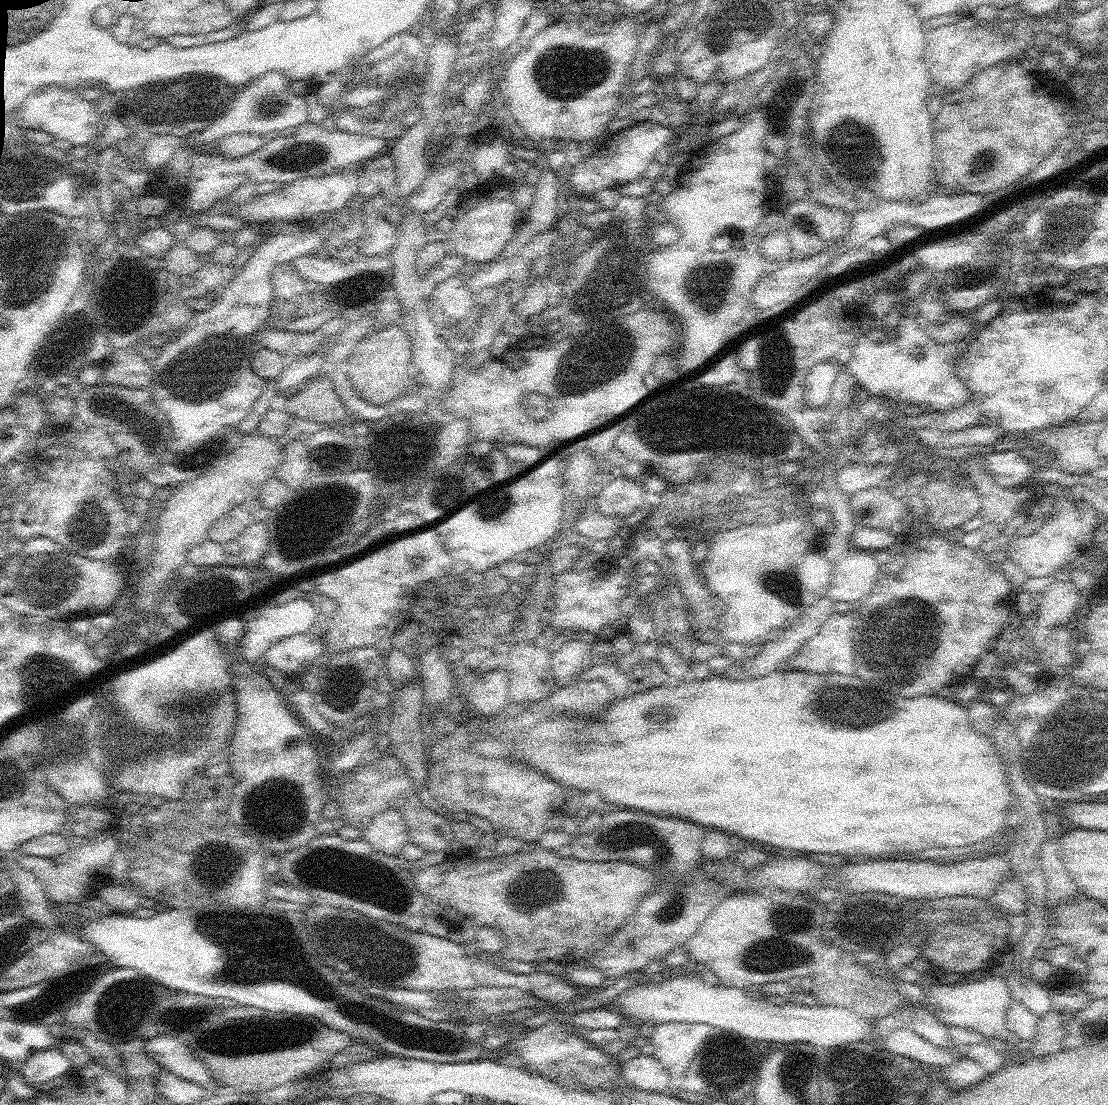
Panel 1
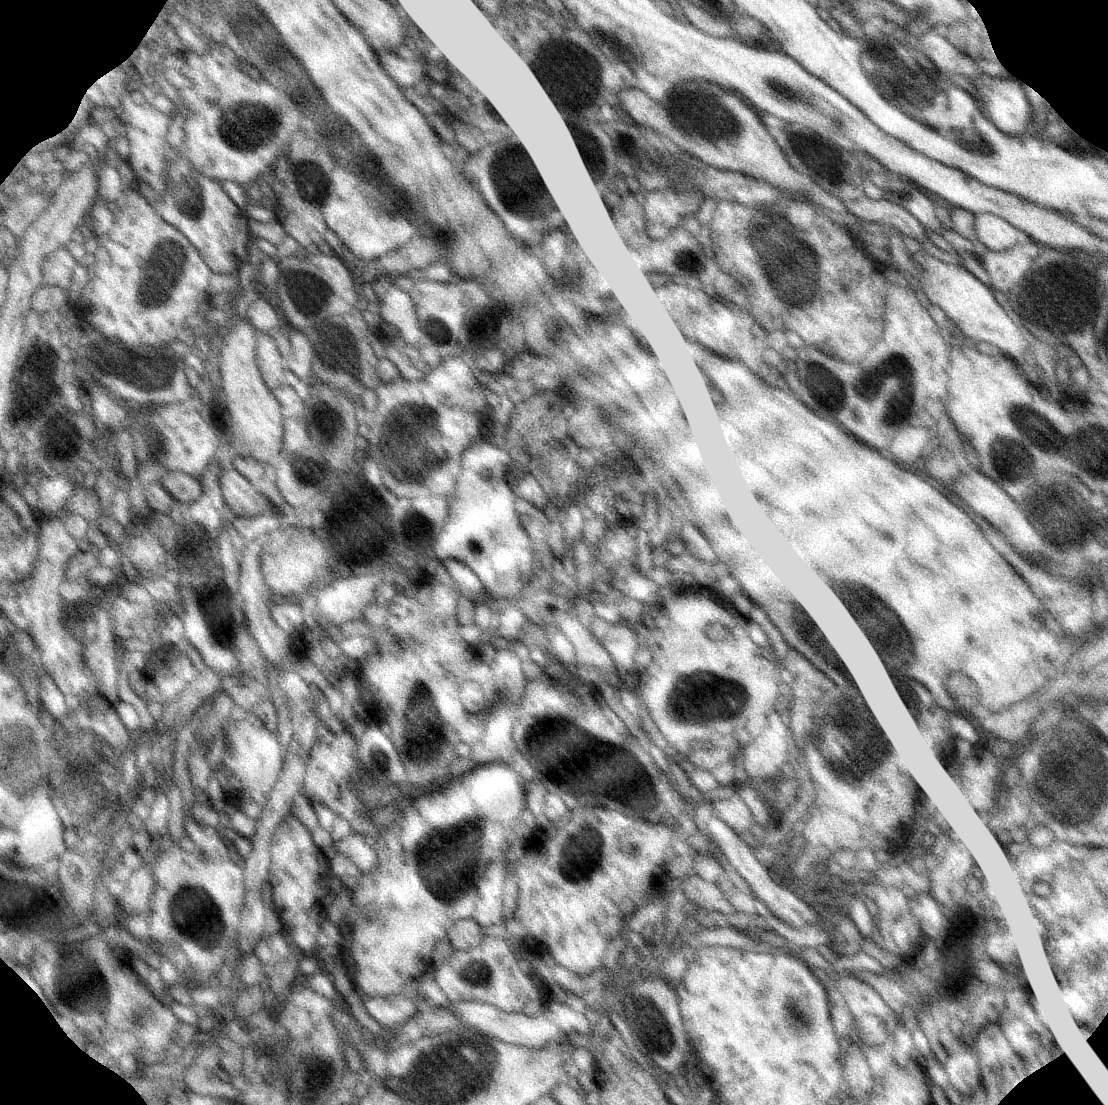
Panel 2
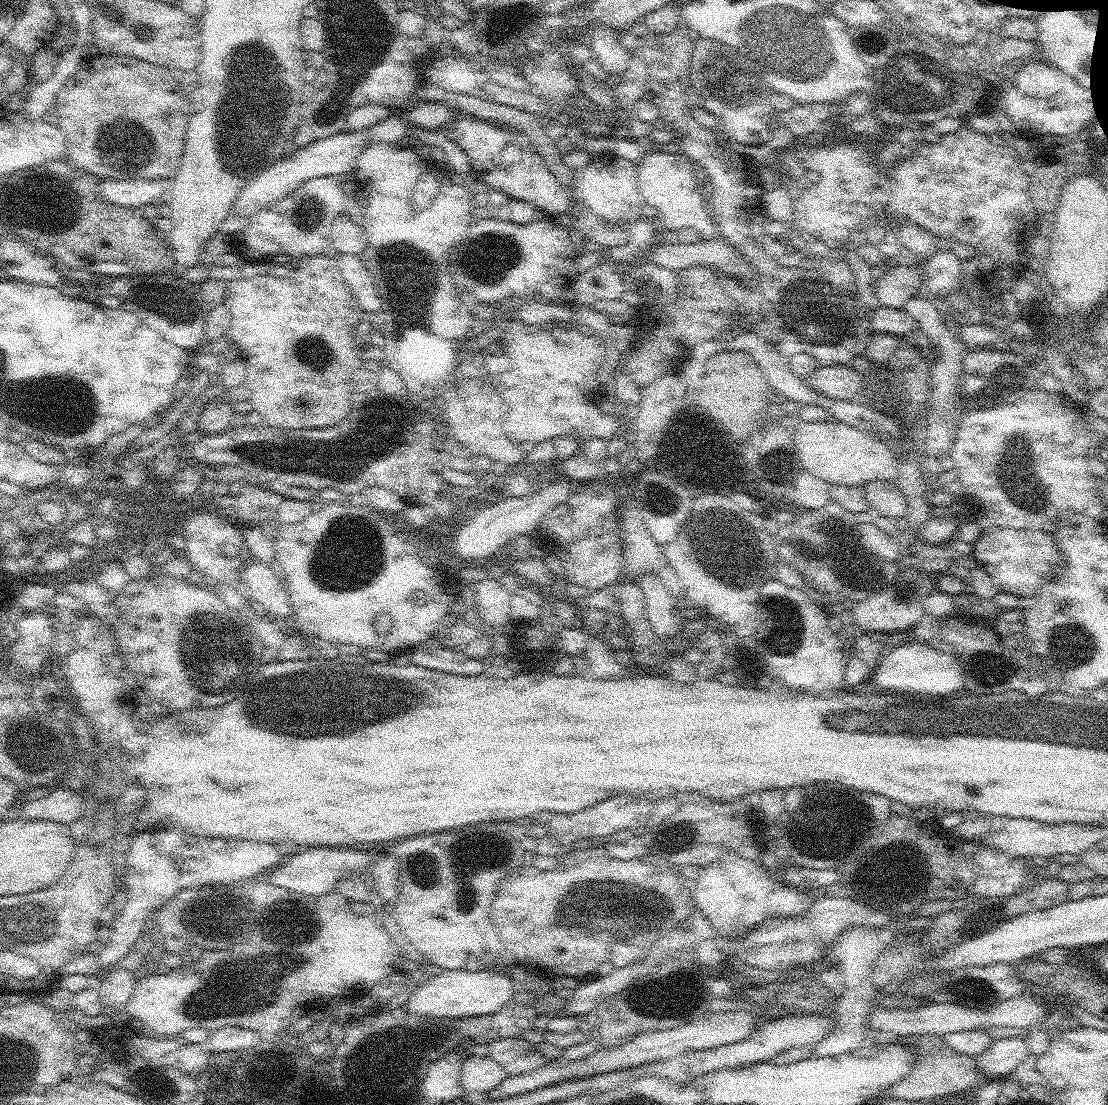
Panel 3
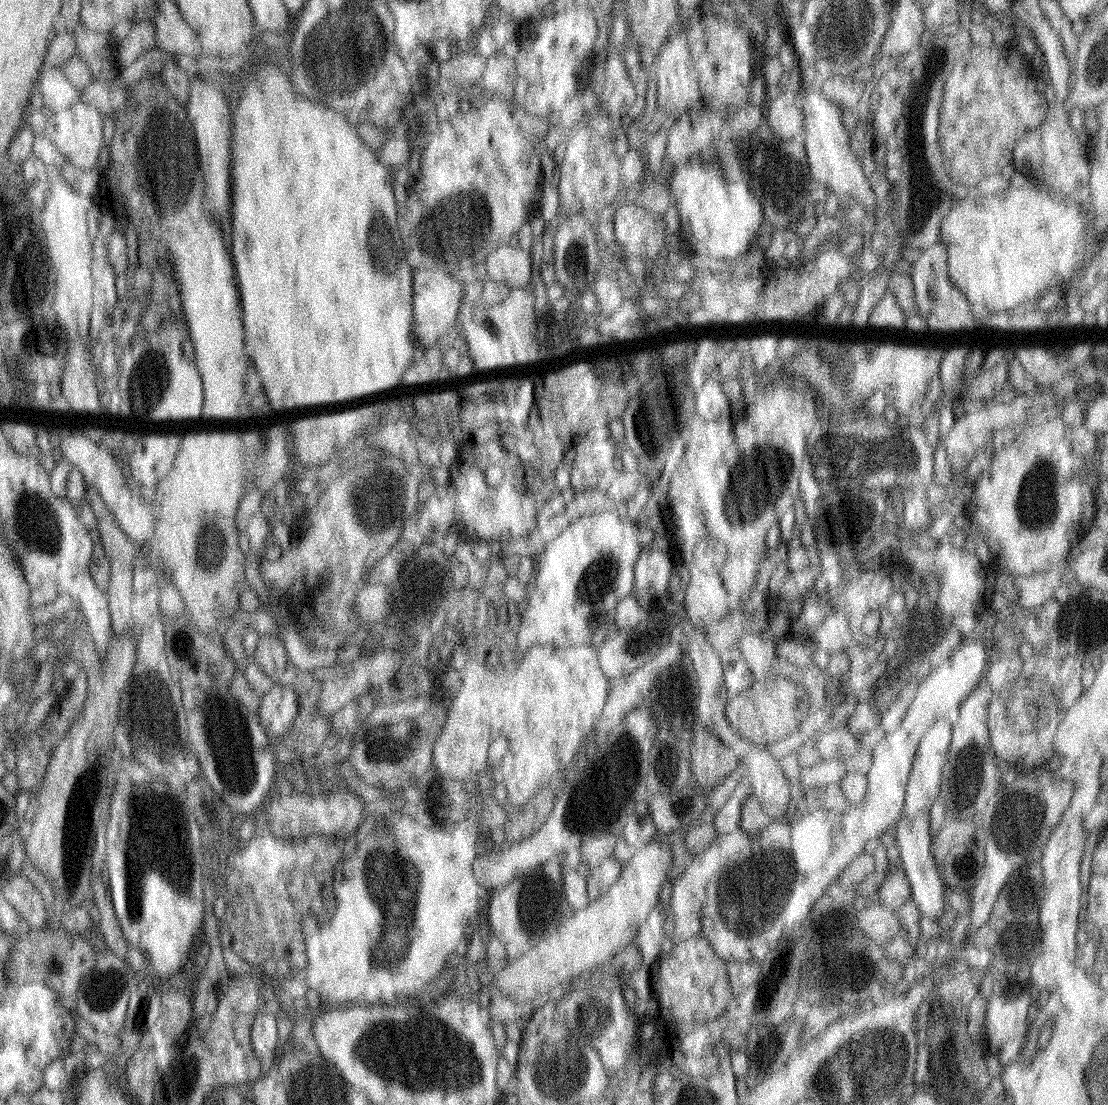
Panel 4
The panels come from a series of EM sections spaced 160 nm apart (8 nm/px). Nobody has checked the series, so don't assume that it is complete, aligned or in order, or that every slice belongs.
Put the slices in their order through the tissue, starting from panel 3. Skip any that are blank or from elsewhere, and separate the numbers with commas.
3, 2, 1, 4

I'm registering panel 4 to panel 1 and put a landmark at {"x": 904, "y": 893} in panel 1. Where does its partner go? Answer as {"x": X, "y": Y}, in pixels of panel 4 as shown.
{"x": 201, "y": 224}

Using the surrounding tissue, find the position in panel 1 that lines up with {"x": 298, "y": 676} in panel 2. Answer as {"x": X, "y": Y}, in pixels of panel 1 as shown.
{"x": 466, "y": 304}

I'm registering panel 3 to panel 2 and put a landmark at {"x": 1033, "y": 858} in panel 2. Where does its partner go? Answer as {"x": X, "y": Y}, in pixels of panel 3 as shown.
{"x": 2, "y": 663}

